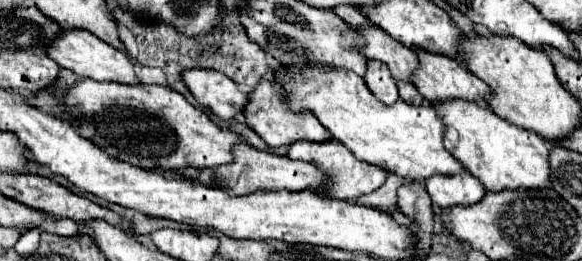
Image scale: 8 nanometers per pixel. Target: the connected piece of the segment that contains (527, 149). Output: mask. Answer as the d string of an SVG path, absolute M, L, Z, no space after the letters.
M467 101L437 103L435 111L447 127L445 131L447 151L451 151L451 155L455 155L455 159L459 159L463 167L485 185L487 191L501 193L505 189L515 191L551 187L549 177L551 145L545 143L543 137L499 119L499 115L495 115L489 107Z

